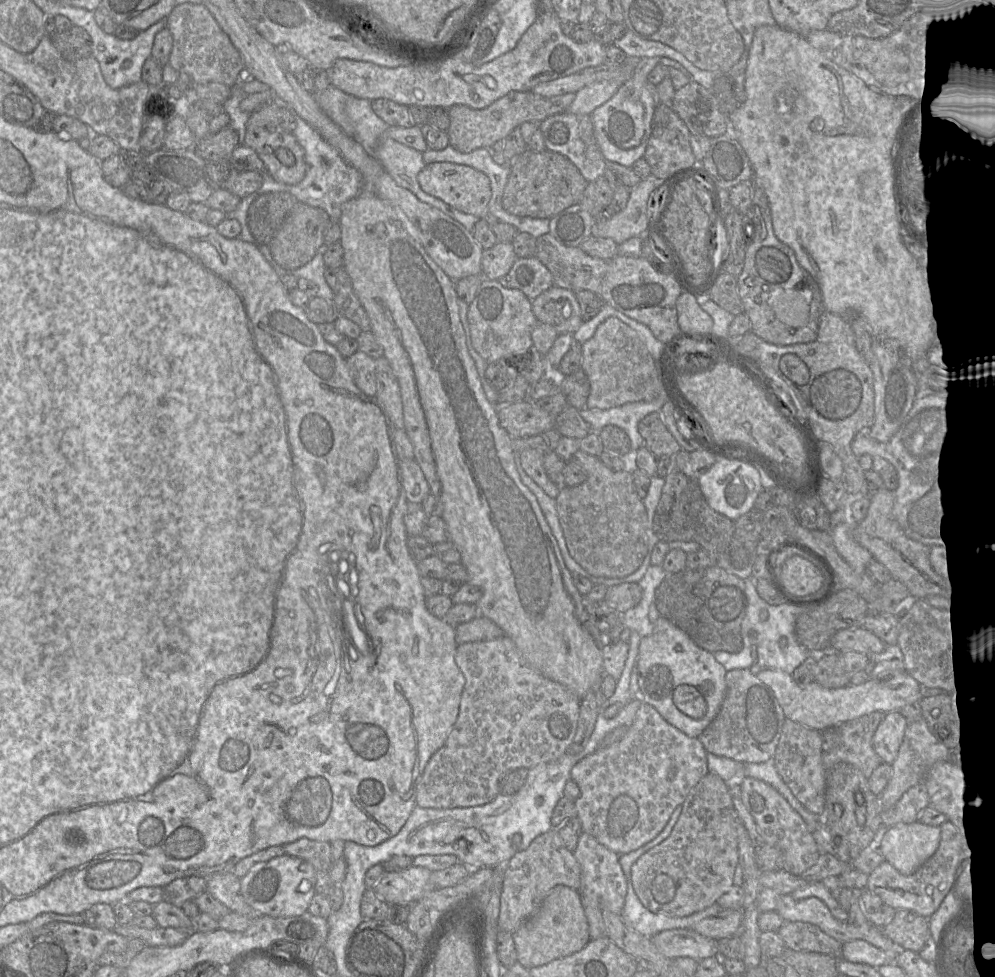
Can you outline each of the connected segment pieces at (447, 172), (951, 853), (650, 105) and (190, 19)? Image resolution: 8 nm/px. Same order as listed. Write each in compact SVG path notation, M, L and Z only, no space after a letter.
M451 162L427 164L418 173L417 182L423 192L443 201L460 212L485 220L490 226L500 222L488 211L488 204L491 199L489 178L470 166Z
M945 820L939 828L940 842L936 852L917 871L911 875L902 875L884 861L869 874L866 889L877 894L885 905L895 910L910 910L929 918L953 888L959 866L974 852L948 821Z
M660 57L639 59L631 77L620 86L611 99L592 112L594 136L606 161L631 167L635 161L643 157L652 131L654 111L659 104L651 90L648 75L659 63Z
M203 3L176 4L166 17L166 27L173 37L169 63L178 72L188 74L194 82L218 82L229 87L244 77L245 67L239 51Z

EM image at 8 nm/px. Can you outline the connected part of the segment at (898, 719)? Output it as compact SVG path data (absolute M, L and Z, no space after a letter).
M898 711L889 712L878 726L873 747L881 761L892 764L903 741L908 721Z

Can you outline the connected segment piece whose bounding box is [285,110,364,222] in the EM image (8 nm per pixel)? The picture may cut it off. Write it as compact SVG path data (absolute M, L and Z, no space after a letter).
M291 110L296 126L292 132L305 152L307 170L303 180L296 185L285 186L298 202L324 210L332 222L338 222L341 216L342 205L355 198L364 189L360 173L330 146L320 134L304 119Z

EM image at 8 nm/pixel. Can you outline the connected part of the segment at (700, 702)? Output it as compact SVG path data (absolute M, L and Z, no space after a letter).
M659 617L659 619L654 623L652 633L648 636L641 637L638 654L634 662L636 662L638 666L638 684L640 689L639 698L642 699L643 702L653 706L669 724L676 727L678 730L689 737L698 738L701 733L708 727L708 725L714 720L722 705L726 691L727 670L725 667L715 659L713 653L698 647L685 632L676 627L667 619L661 617Z

